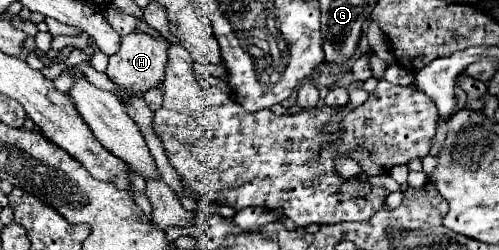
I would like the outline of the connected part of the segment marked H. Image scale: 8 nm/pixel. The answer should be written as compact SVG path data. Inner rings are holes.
M133 32L123 38L119 52L109 58L109 66L107 66L105 74L109 76L109 80L113 84L117 84L115 96L119 96L119 100L123 104L127 104L129 98L141 96L143 92L147 92L163 82L165 64L167 64L167 40L155 40L143 32Z

